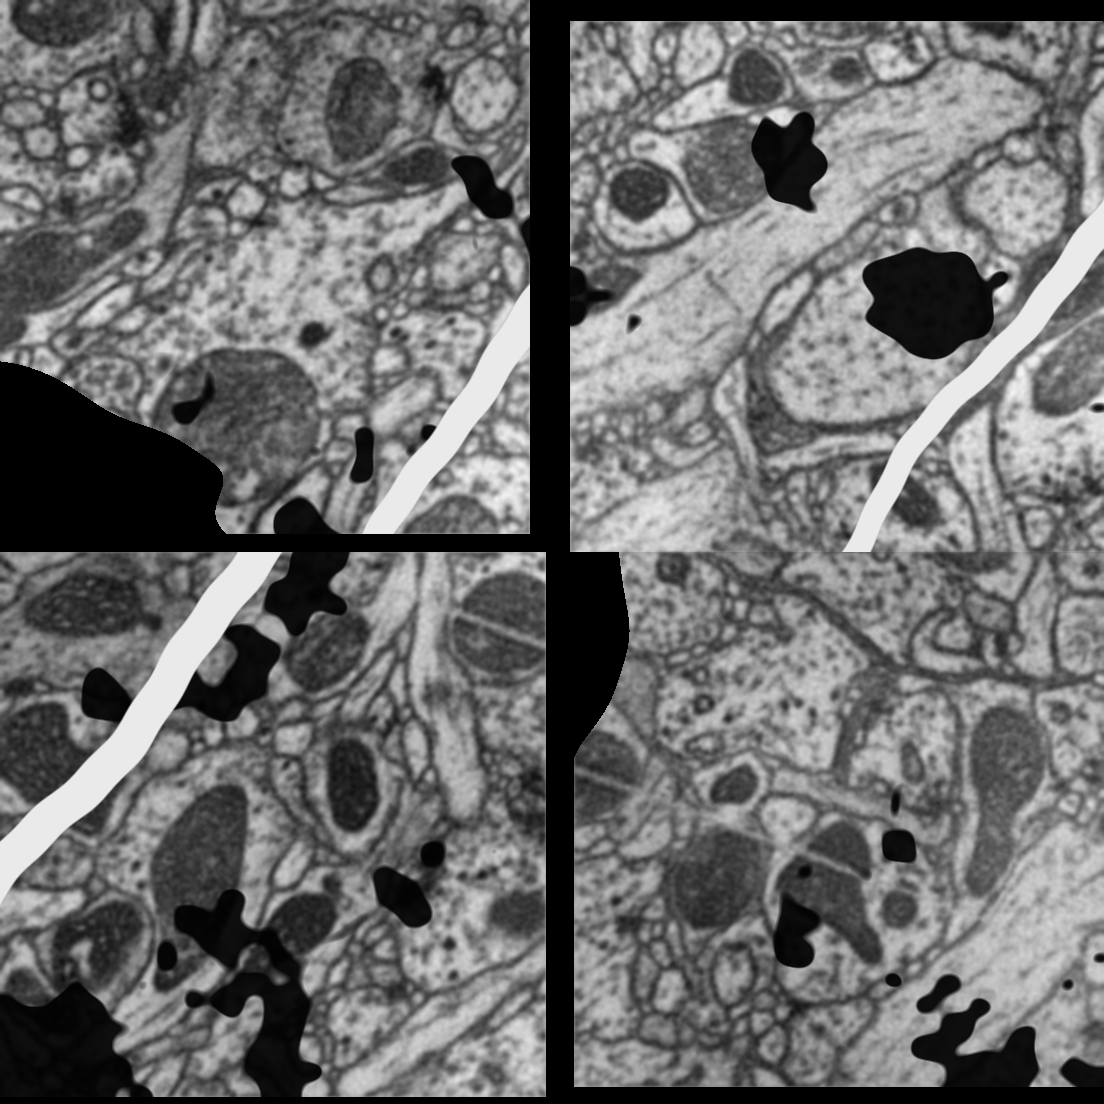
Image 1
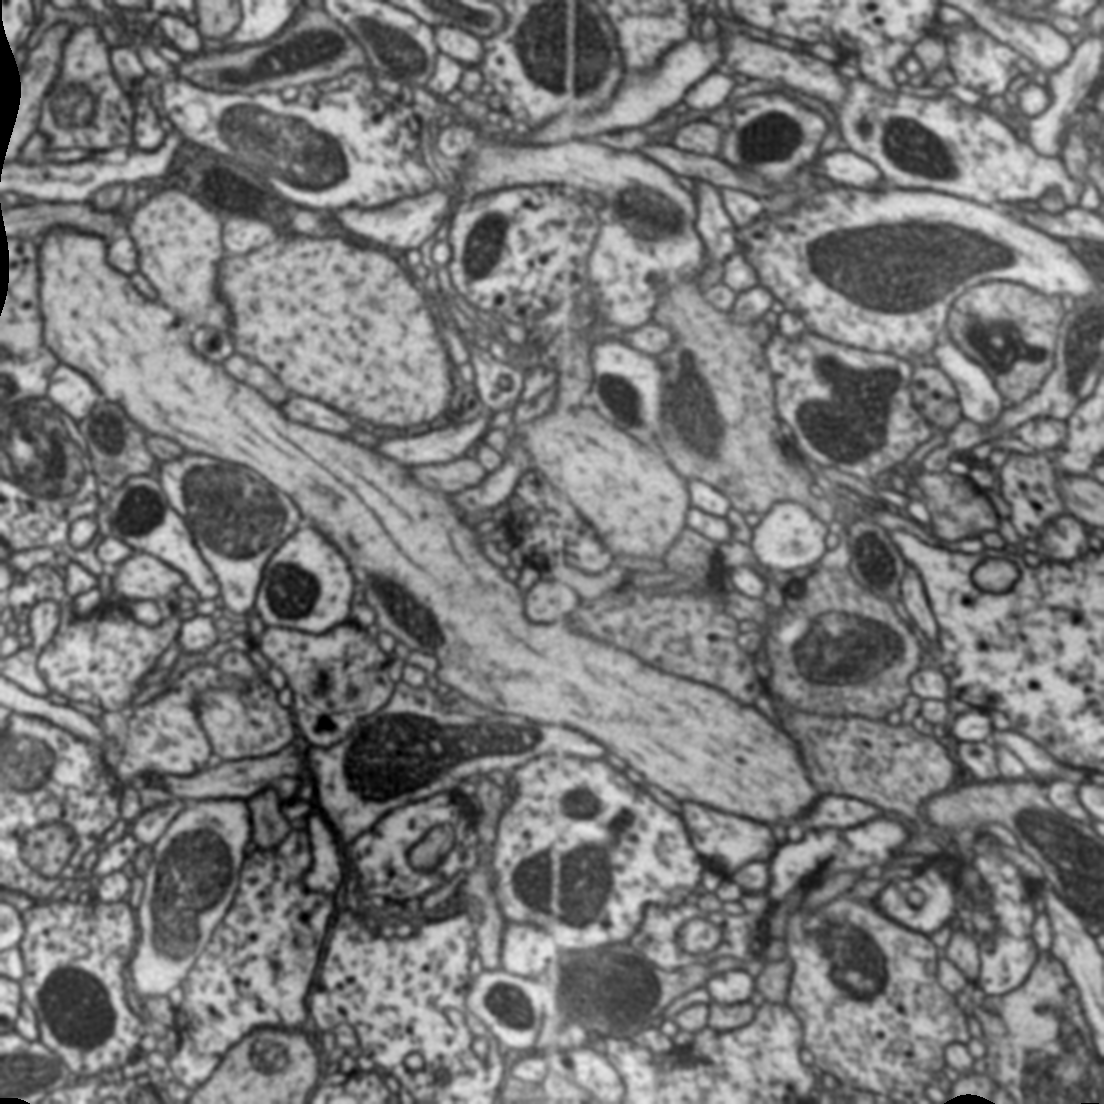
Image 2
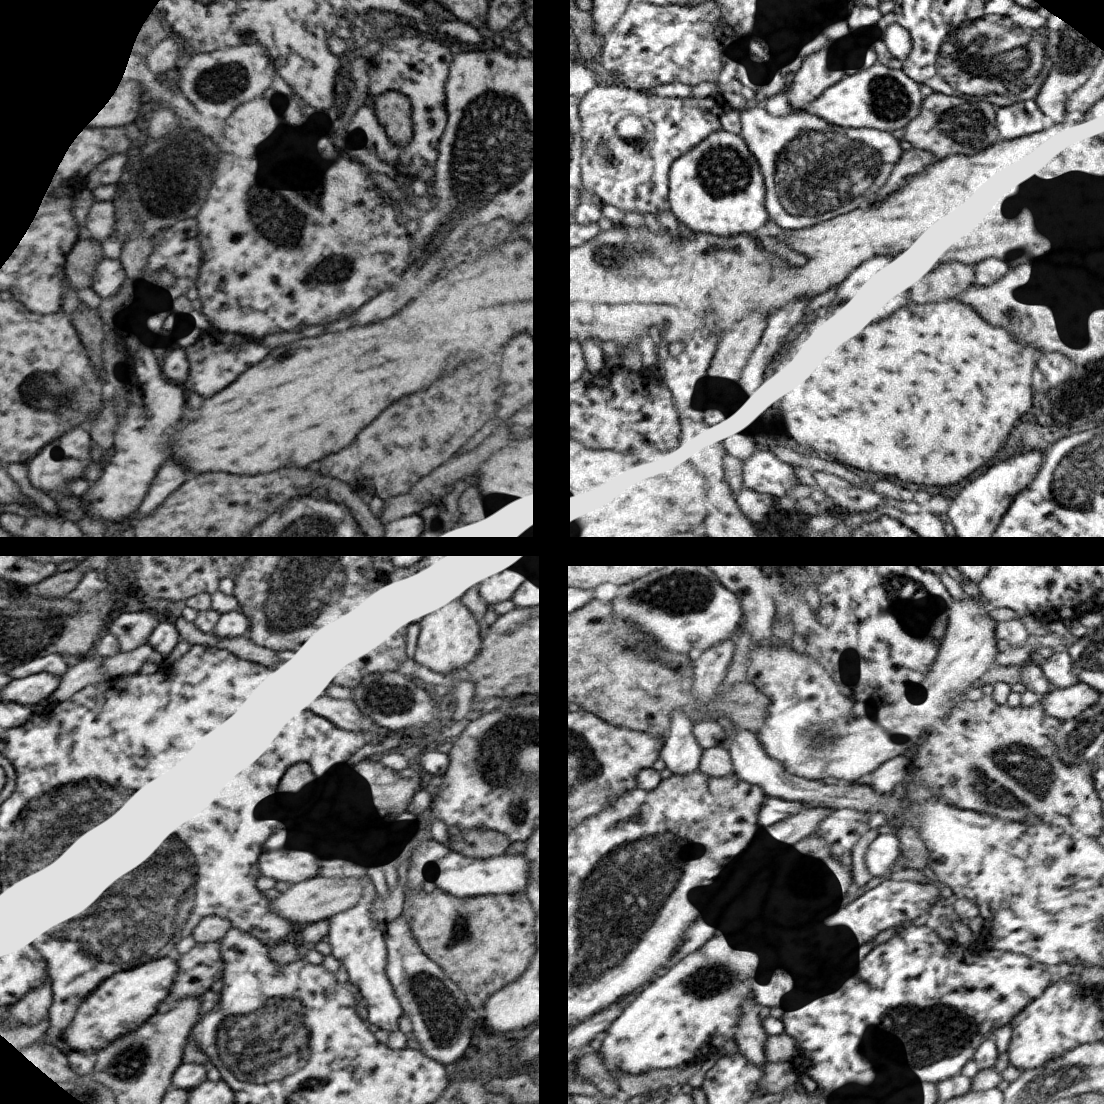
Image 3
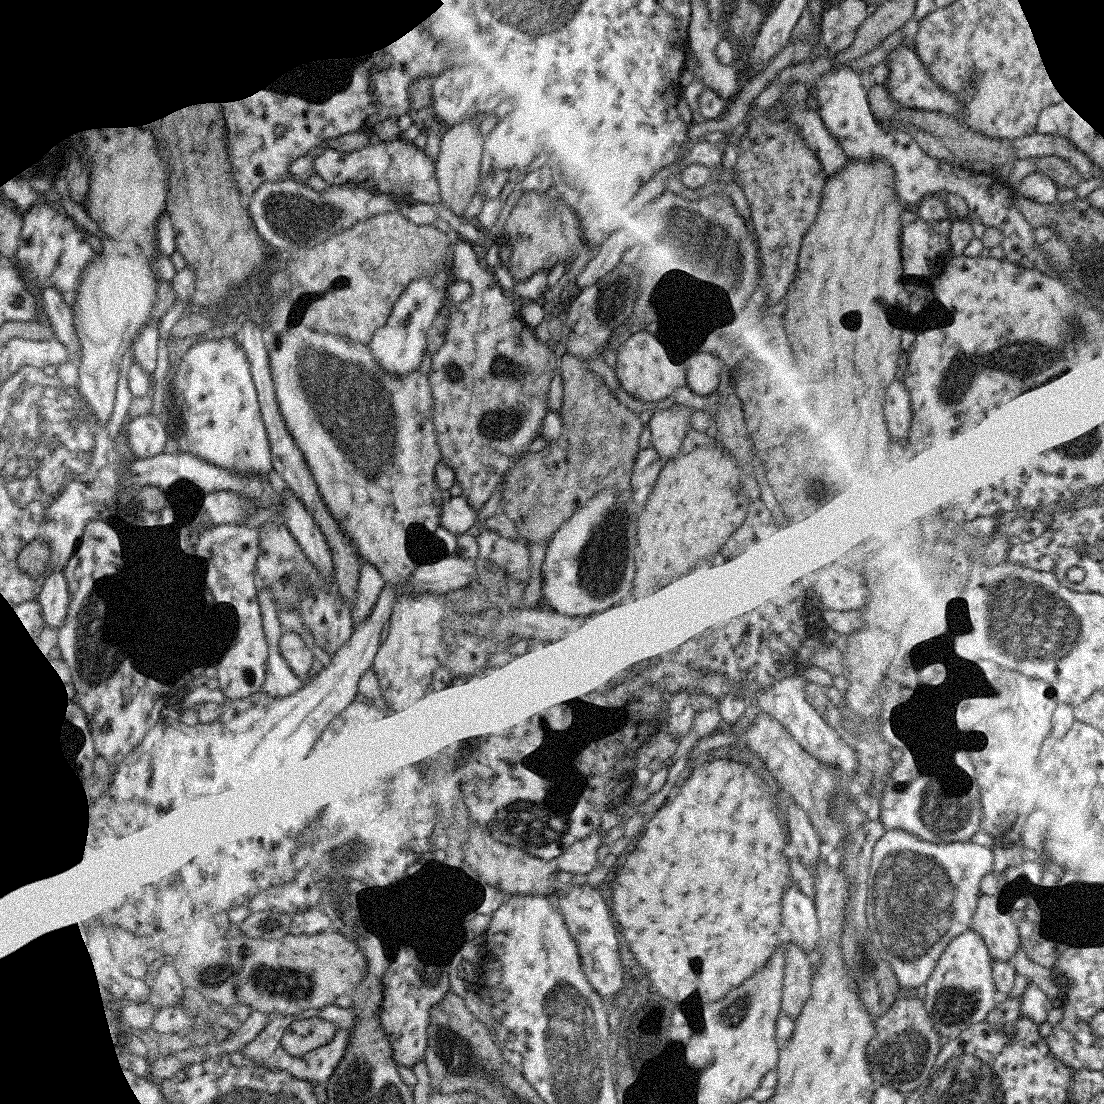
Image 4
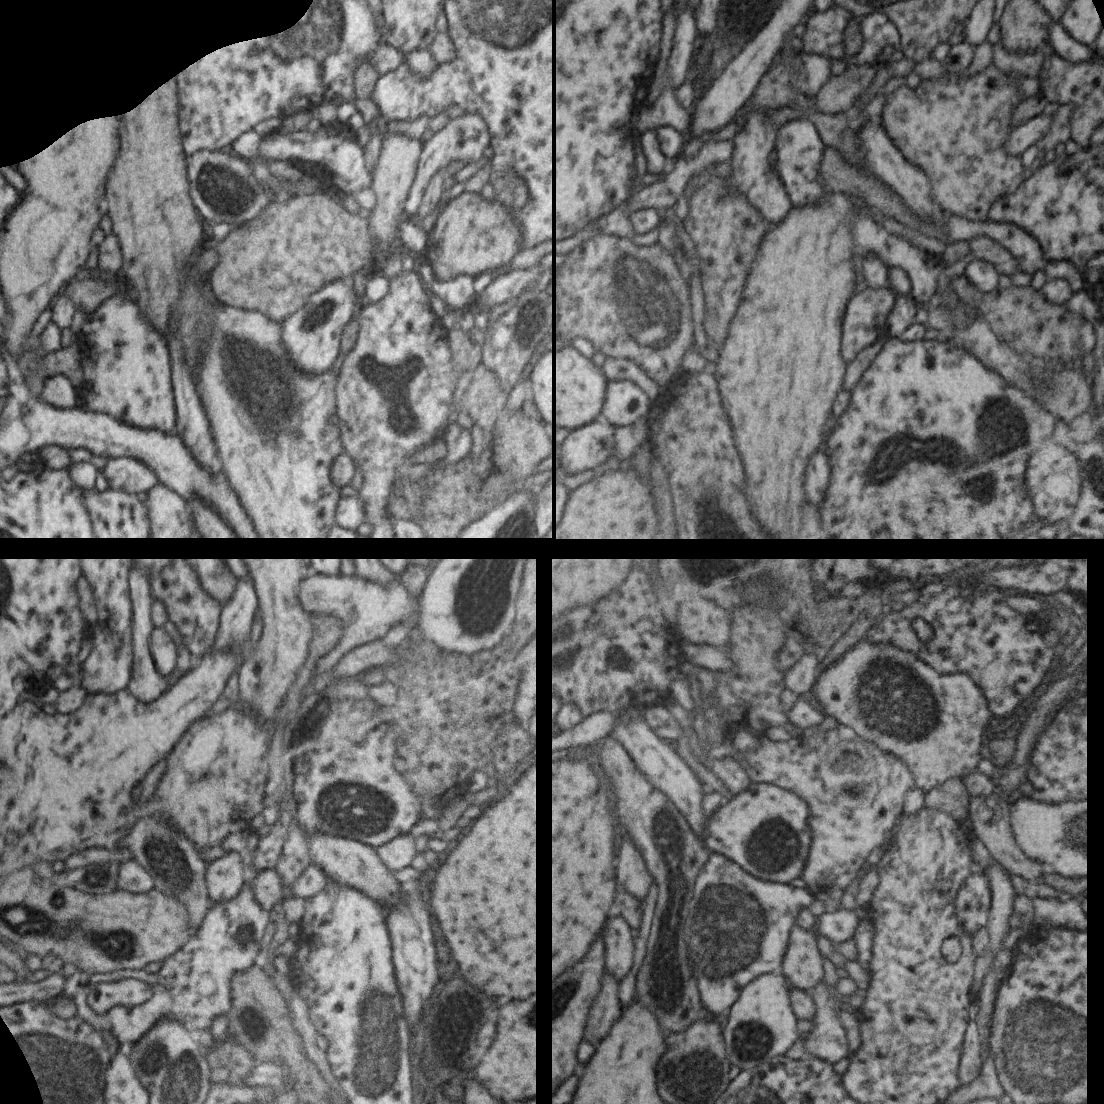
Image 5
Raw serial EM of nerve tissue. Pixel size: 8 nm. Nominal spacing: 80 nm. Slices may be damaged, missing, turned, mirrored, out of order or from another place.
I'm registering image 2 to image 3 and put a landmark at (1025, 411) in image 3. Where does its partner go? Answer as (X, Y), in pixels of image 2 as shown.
(289, 241)

